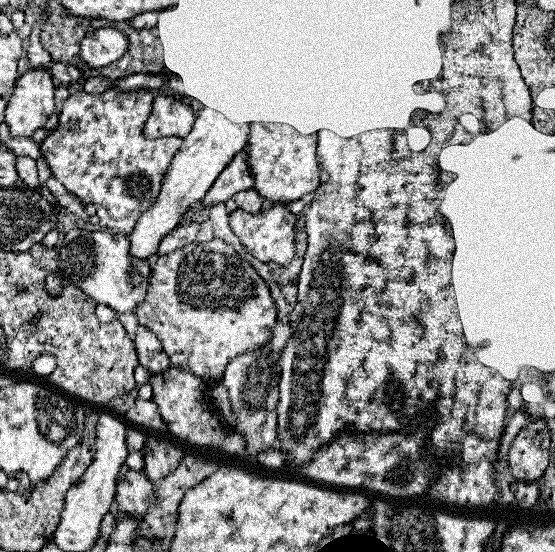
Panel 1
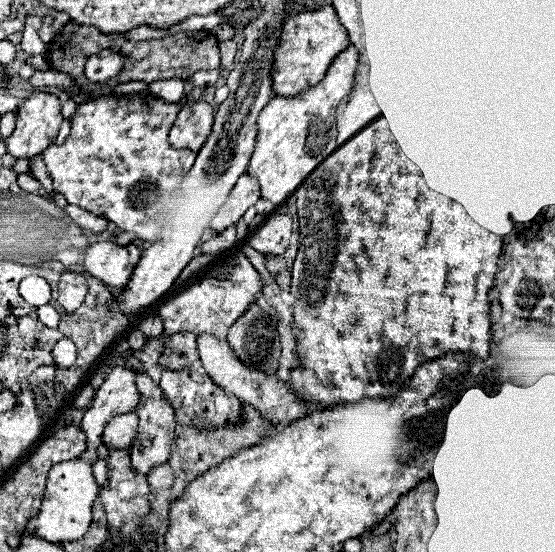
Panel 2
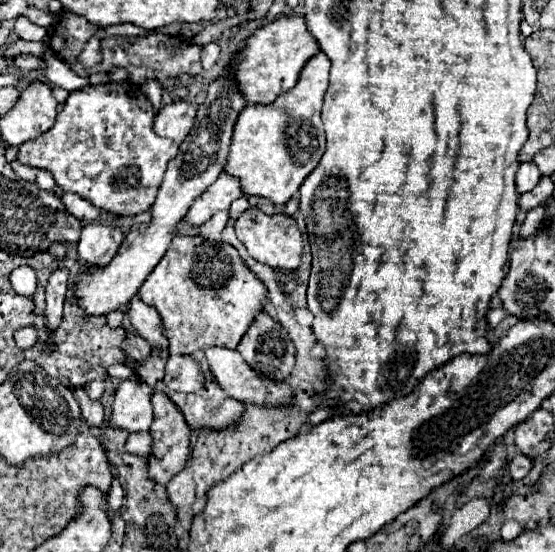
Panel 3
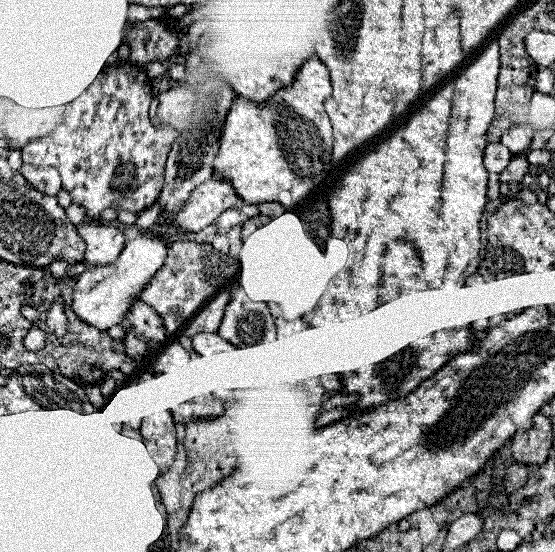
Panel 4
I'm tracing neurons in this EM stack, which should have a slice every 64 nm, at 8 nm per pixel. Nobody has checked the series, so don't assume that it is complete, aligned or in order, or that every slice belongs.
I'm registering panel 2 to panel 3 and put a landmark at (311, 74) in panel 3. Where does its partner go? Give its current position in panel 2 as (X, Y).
(333, 67)

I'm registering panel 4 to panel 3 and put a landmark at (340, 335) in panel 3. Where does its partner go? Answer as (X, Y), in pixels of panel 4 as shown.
(320, 311)

